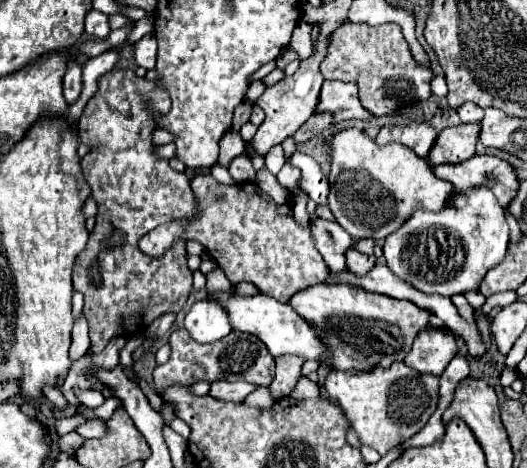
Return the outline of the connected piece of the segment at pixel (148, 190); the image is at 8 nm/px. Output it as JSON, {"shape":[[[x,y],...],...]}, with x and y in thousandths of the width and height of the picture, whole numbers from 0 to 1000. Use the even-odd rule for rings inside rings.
{"shape":[[[249,147],[207,152],[188,165],[184,199],[169,212],[150,254],[150,301],[173,314],[169,327],[154,340],[154,365],[157,365],[161,387],[173,400],[173,425],[180,425],[188,442],[180,459],[180,485],[169,498],[165,528],[150,541],[139,571],[139,613],[161,630],[157,665],[169,686],[173,754],[192,754],[214,720],[256,712],[279,699],[302,673],[343,665],[343,656],[355,643],[359,622],[366,618],[362,613],[366,596],[355,571],[355,541],[351,541],[347,515],[332,519],[302,553],[279,553],[279,545],[256,545],[256,536],[264,536],[260,515],[275,498],[283,498],[306,476],[321,476],[321,472],[332,472],[336,464],[366,459],[370,451],[370,425],[362,417],[359,378],[351,370],[328,365],[317,340],[302,340],[290,327],[290,310],[283,301],[294,271],[287,271],[287,254],[279,254],[279,203],[287,203],[287,224],[294,229],[294,237],[319,241],[324,235],[321,201],[292,173],[268,169]],[[199,541],[214,545],[214,558],[218,558],[214,575],[195,571]]]}

